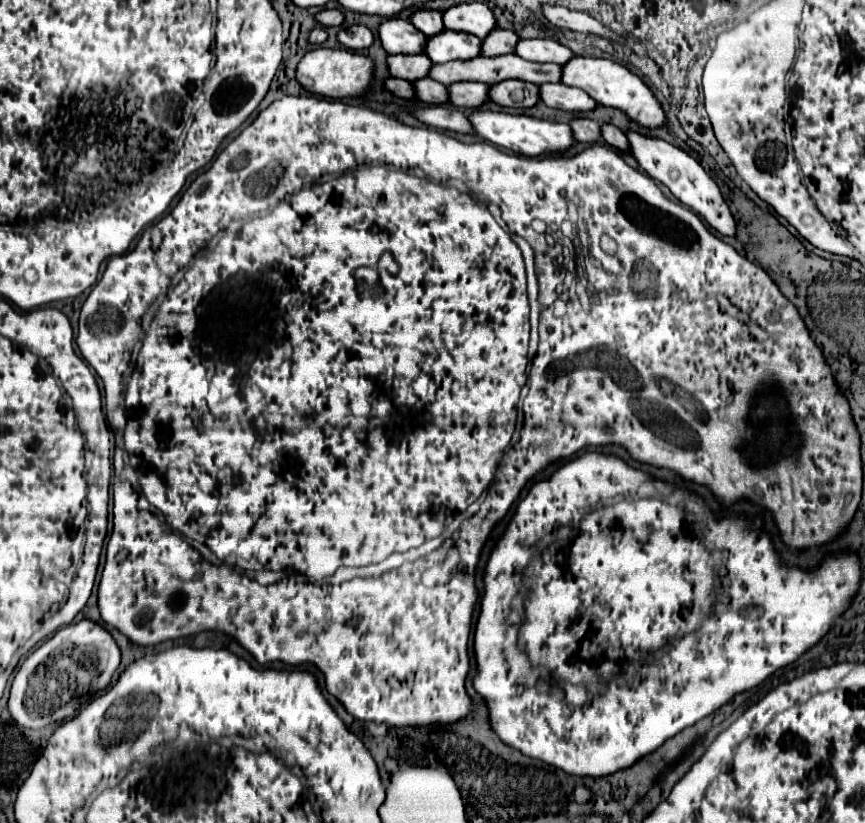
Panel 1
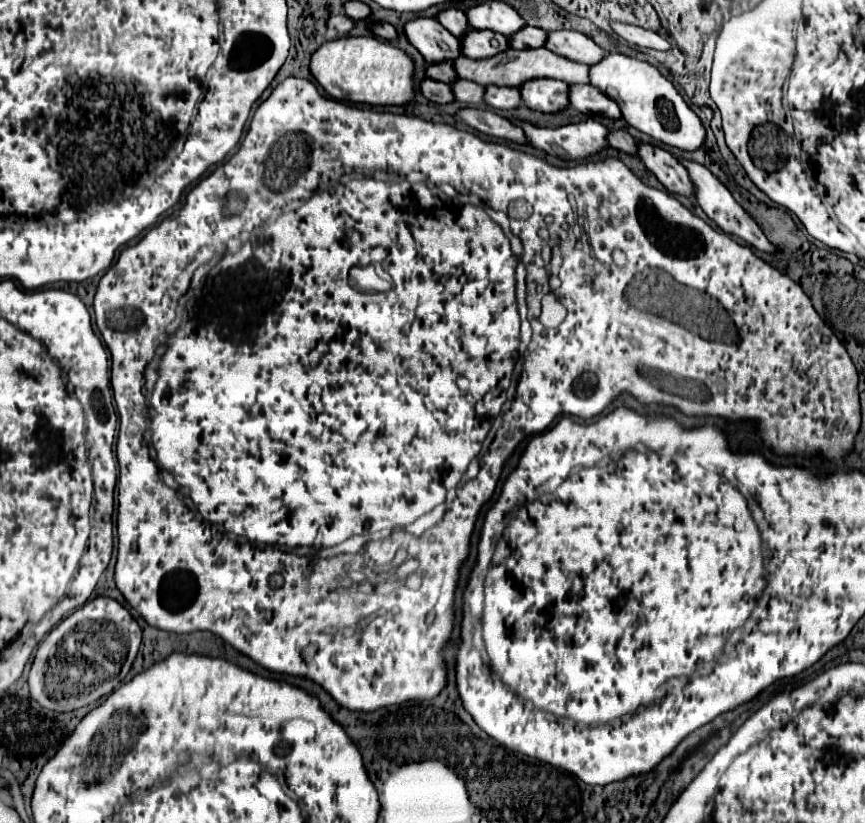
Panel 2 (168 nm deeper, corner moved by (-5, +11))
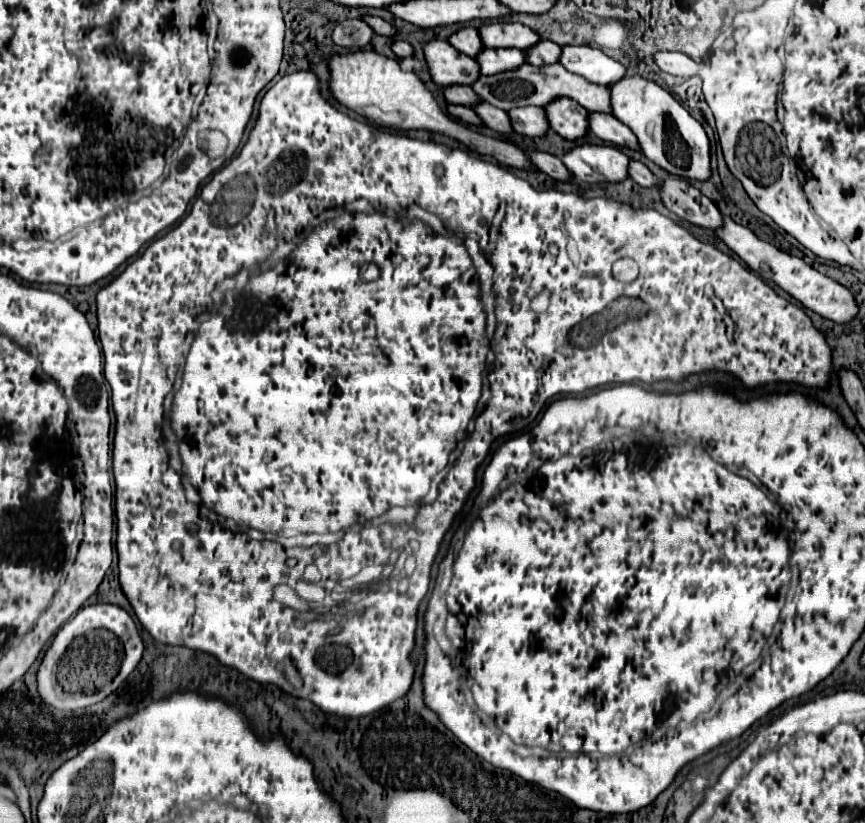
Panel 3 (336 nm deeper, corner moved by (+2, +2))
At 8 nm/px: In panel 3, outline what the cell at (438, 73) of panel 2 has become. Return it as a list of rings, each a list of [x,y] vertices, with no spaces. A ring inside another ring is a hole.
[[[450,86],[444,88],[444,98],[450,104],[460,104],[460,106],[468,106],[474,108],[482,102],[482,98],[478,94],[474,94],[474,90],[470,86]]]

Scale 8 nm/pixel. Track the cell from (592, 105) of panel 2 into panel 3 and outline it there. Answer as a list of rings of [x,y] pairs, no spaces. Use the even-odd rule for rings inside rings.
[[[590,112],[590,132],[594,136],[598,136],[600,140],[610,142],[614,146],[624,146],[624,148],[640,150],[638,140],[632,134],[632,130],[626,124],[622,124],[618,118],[614,118],[614,116]]]

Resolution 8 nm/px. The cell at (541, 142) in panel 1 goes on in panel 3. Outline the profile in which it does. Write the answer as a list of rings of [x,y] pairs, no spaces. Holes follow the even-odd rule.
[[[582,144],[564,154],[562,162],[580,182],[618,184],[628,178],[630,158],[614,146]]]

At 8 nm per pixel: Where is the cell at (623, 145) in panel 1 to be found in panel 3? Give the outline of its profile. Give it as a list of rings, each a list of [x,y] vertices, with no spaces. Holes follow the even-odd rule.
[[[672,176],[662,184],[660,194],[664,206],[678,214],[682,220],[688,220],[708,230],[718,230],[722,226],[720,210],[688,180]]]

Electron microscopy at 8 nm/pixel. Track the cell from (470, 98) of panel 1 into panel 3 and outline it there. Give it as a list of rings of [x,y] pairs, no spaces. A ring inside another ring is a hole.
[[[524,106],[524,108],[514,108],[508,114],[510,114],[512,126],[518,134],[524,134],[530,138],[544,138],[550,132],[544,108]]]

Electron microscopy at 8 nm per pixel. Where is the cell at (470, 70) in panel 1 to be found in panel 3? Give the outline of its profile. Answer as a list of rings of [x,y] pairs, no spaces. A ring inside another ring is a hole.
[[[524,64],[522,68],[518,68],[514,72],[504,72],[504,74],[494,74],[494,76],[480,76],[480,80],[472,84],[472,88],[474,88],[476,94],[482,96],[484,102],[488,102],[492,106],[498,106],[502,110],[512,110],[516,106],[546,106],[548,102],[552,102],[552,98],[572,98],[590,112],[612,114],[608,86],[592,84],[586,78],[568,72],[560,64],[540,66],[540,68],[532,66],[532,64]]]

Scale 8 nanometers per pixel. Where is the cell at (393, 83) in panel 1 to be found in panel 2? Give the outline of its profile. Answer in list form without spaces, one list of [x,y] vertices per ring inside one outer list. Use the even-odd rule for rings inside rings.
[[[423,79],[421,93],[423,93],[423,97],[427,97],[433,103],[451,103],[453,101],[451,87],[447,83],[441,83],[435,79]]]

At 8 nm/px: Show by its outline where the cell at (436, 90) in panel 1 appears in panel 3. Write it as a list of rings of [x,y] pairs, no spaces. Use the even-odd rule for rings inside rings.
[[[480,102],[476,108],[476,114],[484,120],[484,124],[500,134],[512,134],[512,124],[510,124],[510,118],[504,110],[496,108],[496,106],[488,106],[488,102]]]

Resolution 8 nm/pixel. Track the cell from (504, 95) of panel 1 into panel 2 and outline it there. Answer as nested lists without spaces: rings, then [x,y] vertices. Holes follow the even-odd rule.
[[[535,79],[535,81],[525,81],[519,87],[519,93],[523,97],[523,103],[529,109],[553,113],[553,111],[561,111],[569,105],[567,89],[569,89],[569,85],[563,81]]]

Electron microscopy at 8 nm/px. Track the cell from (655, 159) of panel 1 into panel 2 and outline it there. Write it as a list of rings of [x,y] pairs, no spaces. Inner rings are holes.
[[[675,157],[675,159],[687,169],[687,173],[689,173],[689,177],[691,177],[691,183],[695,185],[695,199],[697,199],[699,207],[707,213],[707,217],[709,217],[713,223],[717,223],[725,233],[743,239],[745,243],[753,245],[753,247],[759,249],[759,251],[767,251],[767,253],[775,251],[775,247],[767,241],[767,237],[763,235],[763,231],[759,229],[759,225],[747,215],[747,211],[733,199],[733,195],[729,193],[729,189],[727,189],[705,165],[701,165],[701,163],[693,161],[693,159],[685,159],[685,157]]]

